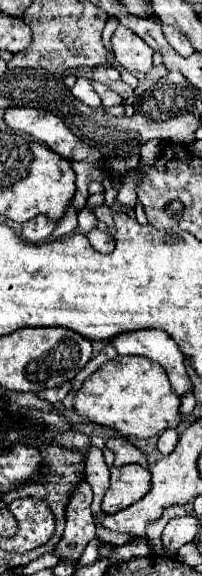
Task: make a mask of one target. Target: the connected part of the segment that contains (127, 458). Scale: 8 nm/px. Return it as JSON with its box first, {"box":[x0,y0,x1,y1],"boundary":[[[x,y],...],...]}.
{"box":[106,438,150,466],"boundary":[[[110,438],[106,442],[106,448],[110,448],[116,456],[114,466],[126,466],[126,464],[142,464],[142,466],[150,466],[146,460],[146,454],[134,446],[132,442],[128,442],[126,438]]]}

